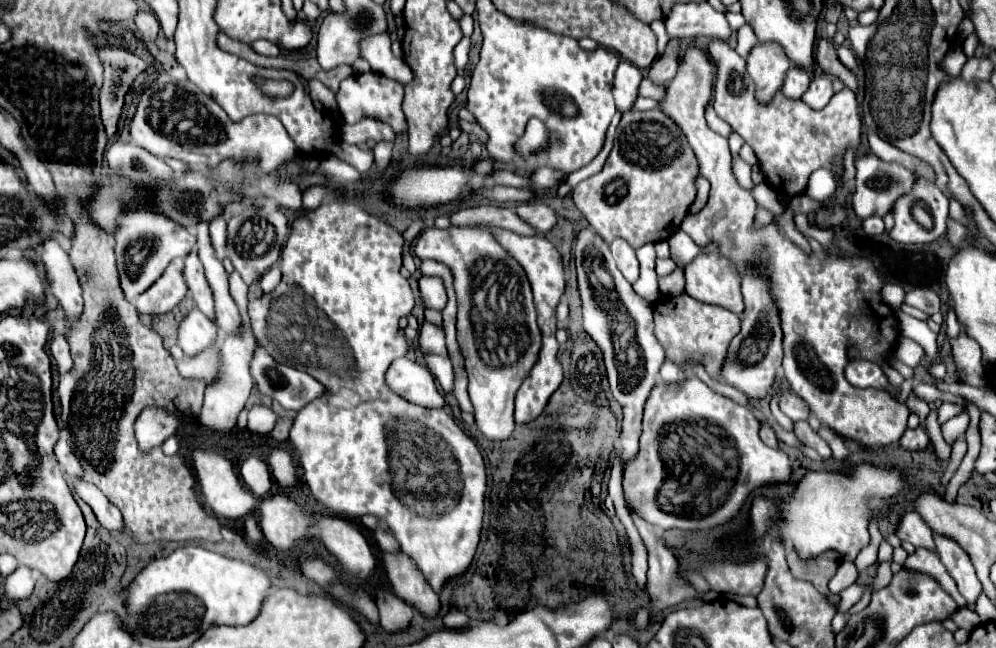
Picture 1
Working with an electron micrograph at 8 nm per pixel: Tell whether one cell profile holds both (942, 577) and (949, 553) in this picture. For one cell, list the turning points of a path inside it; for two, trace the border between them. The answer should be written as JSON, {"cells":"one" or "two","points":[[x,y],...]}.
{"cells":"two","points":[[937,553],[948,574],[956,581],[958,590],[966,599],[968,606]]}

